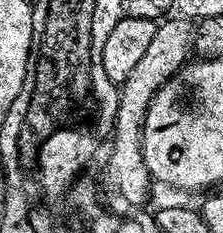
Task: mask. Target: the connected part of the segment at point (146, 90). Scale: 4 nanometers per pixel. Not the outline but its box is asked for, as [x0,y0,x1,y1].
[101,17,196,217]

